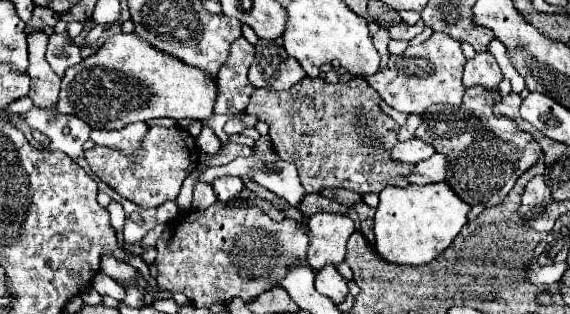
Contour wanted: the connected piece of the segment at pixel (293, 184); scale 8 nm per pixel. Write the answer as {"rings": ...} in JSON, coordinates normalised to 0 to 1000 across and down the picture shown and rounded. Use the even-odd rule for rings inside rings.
{"rings":[[[481,481],[439,500],[418,500],[389,532],[361,532],[351,557],[354,583],[372,583],[375,564],[386,557],[418,557],[418,564],[442,564],[453,589],[474,602],[488,627],[502,634],[512,659],[523,659],[537,621],[533,596],[526,589],[519,532],[495,513]]]}

